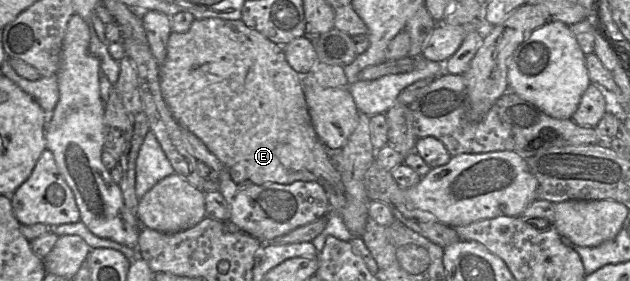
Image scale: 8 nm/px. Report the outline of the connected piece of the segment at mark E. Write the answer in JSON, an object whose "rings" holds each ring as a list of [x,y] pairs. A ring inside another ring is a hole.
{"rings":[[[195,19],[188,31],[184,33],[172,32],[167,43],[166,58],[159,67],[159,82],[165,103],[177,123],[198,137],[230,169],[232,176],[238,176],[257,185],[267,183],[291,184],[296,181],[318,182],[321,185],[342,185],[342,178],[332,162],[331,152],[319,139],[311,122],[304,93],[304,78],[302,79],[302,76],[289,65],[280,45],[270,41],[258,31],[249,28],[241,19]]]}

